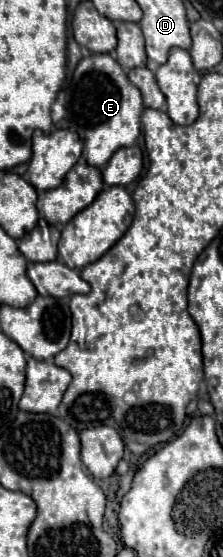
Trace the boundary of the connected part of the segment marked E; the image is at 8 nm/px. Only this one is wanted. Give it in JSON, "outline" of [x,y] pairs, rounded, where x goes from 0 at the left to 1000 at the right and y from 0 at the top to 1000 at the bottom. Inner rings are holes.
{"outline":[[[413,97],[368,104],[323,133],[323,154],[323,233],[368,244],[386,291],[457,302],[529,266],[592,262],[628,241],[628,205],[646,197],[628,162],[574,144],[538,115],[493,97]]]}

